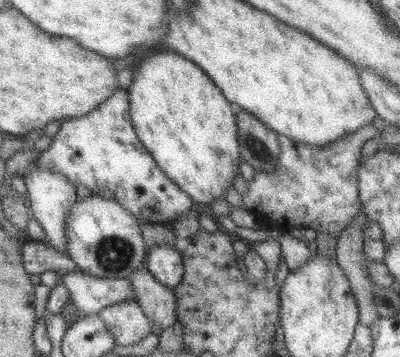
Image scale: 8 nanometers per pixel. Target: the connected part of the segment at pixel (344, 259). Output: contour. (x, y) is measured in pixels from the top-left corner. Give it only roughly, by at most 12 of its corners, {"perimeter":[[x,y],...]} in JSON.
{"perimeter":[[360,209],[340,231],[335,261],[348,278],[358,323],[380,317],[363,252]]}

